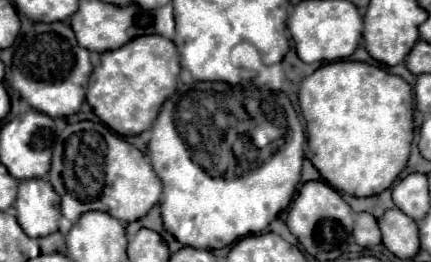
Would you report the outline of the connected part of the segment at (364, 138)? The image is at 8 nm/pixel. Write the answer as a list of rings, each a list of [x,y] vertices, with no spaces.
[[[359,61],[327,63],[303,79],[299,89],[299,105],[307,121],[307,141],[313,151],[311,161],[333,189],[355,197],[371,197],[385,191],[403,171],[411,153],[413,113],[411,87],[401,77]]]

